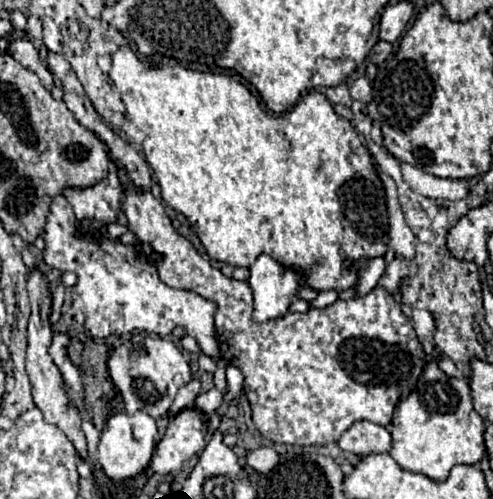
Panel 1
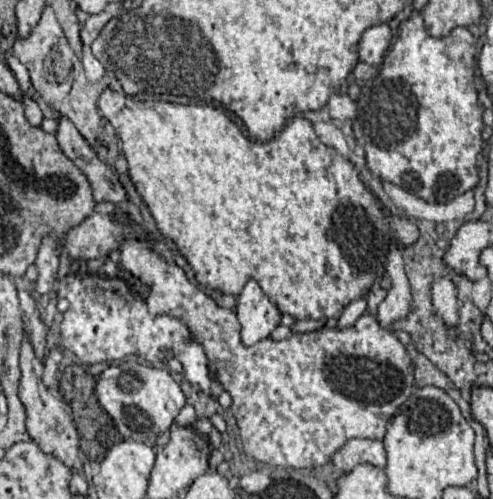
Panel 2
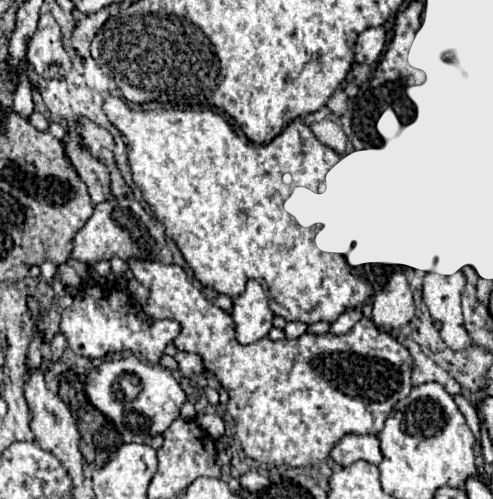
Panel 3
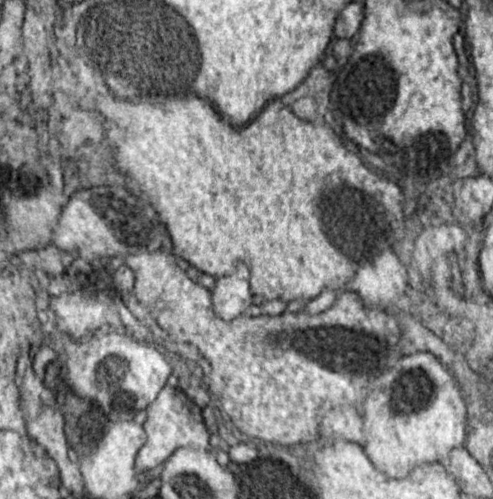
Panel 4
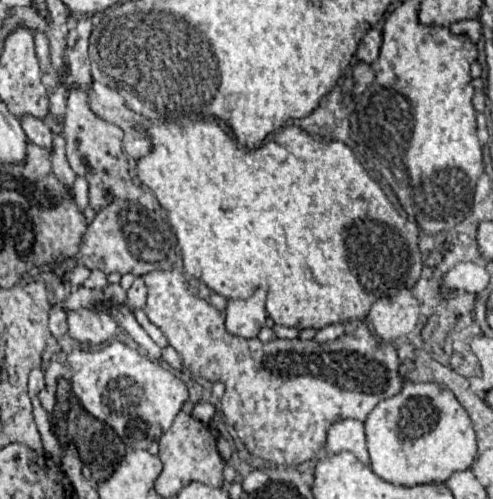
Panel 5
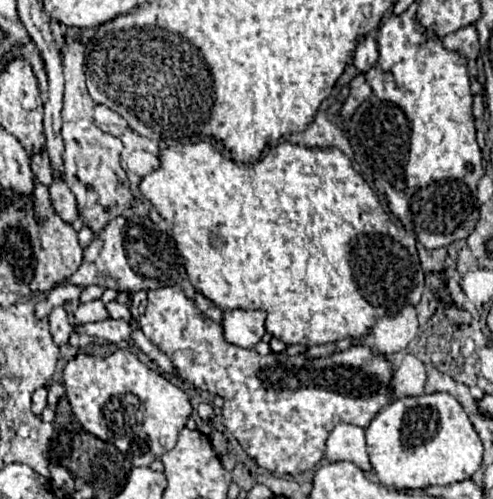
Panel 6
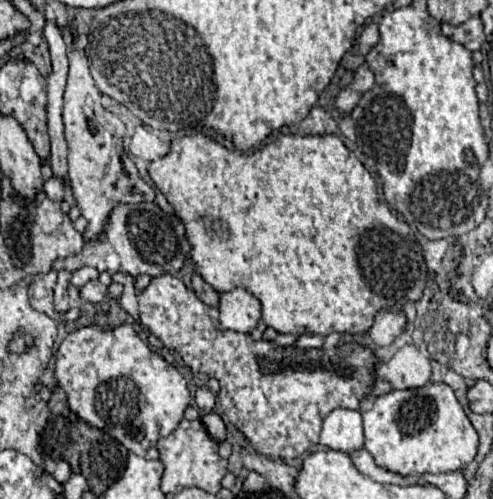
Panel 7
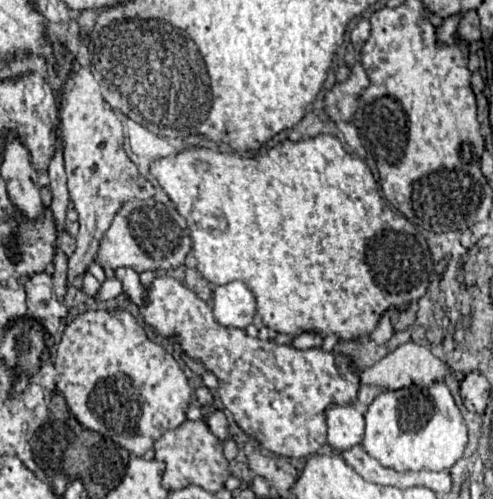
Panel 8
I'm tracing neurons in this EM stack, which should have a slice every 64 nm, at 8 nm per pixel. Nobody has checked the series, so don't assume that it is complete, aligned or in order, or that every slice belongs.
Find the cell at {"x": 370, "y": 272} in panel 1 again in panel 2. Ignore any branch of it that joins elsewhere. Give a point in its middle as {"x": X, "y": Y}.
{"x": 357, "y": 309}

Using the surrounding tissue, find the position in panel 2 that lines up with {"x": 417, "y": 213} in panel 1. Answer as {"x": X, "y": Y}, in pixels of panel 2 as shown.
{"x": 406, "y": 234}

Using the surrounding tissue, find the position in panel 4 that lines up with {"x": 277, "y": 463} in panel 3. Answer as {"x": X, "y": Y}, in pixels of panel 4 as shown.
{"x": 266, "y": 440}

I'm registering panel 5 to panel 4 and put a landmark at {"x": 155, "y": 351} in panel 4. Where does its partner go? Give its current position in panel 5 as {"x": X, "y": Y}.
{"x": 170, "y": 375}

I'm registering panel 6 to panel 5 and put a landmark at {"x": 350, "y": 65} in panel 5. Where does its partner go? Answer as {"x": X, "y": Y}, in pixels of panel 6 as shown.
{"x": 347, "y": 76}

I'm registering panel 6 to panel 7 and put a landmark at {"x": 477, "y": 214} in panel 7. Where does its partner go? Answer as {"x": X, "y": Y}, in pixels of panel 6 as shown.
{"x": 476, "y": 223}

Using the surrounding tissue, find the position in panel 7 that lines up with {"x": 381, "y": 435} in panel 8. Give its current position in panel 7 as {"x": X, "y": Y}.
{"x": 380, "y": 433}

